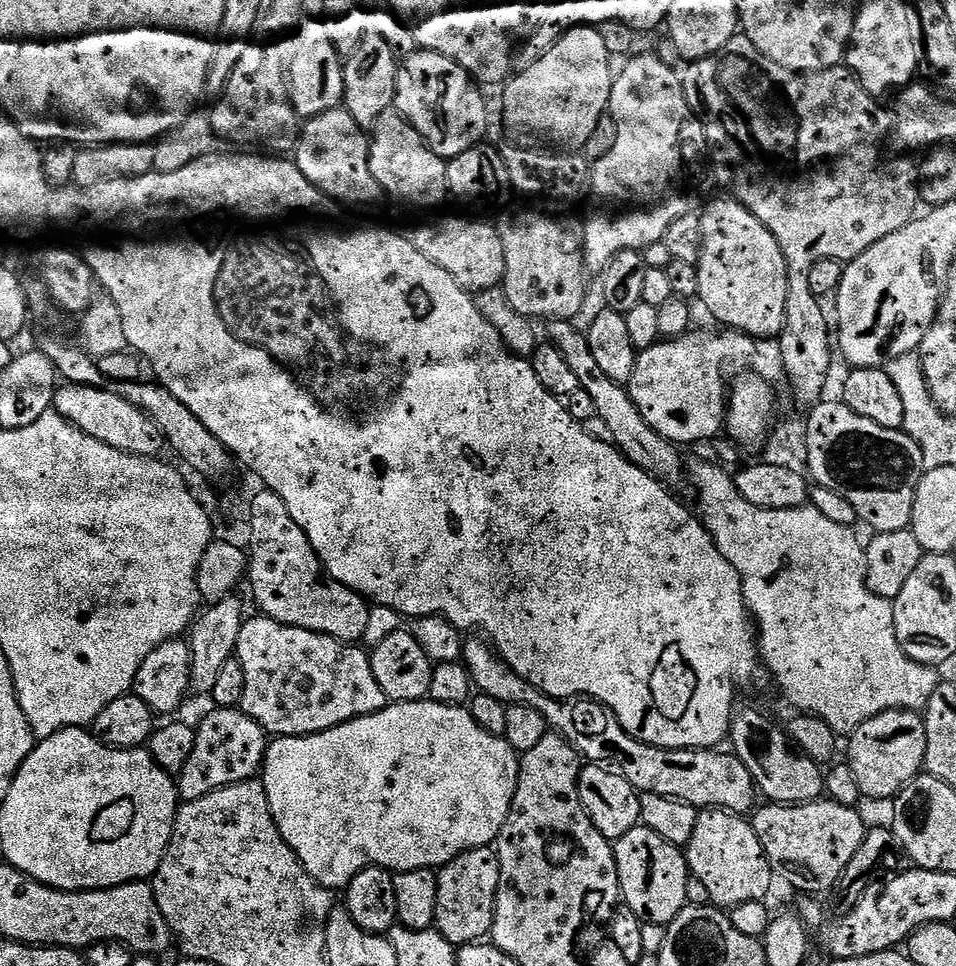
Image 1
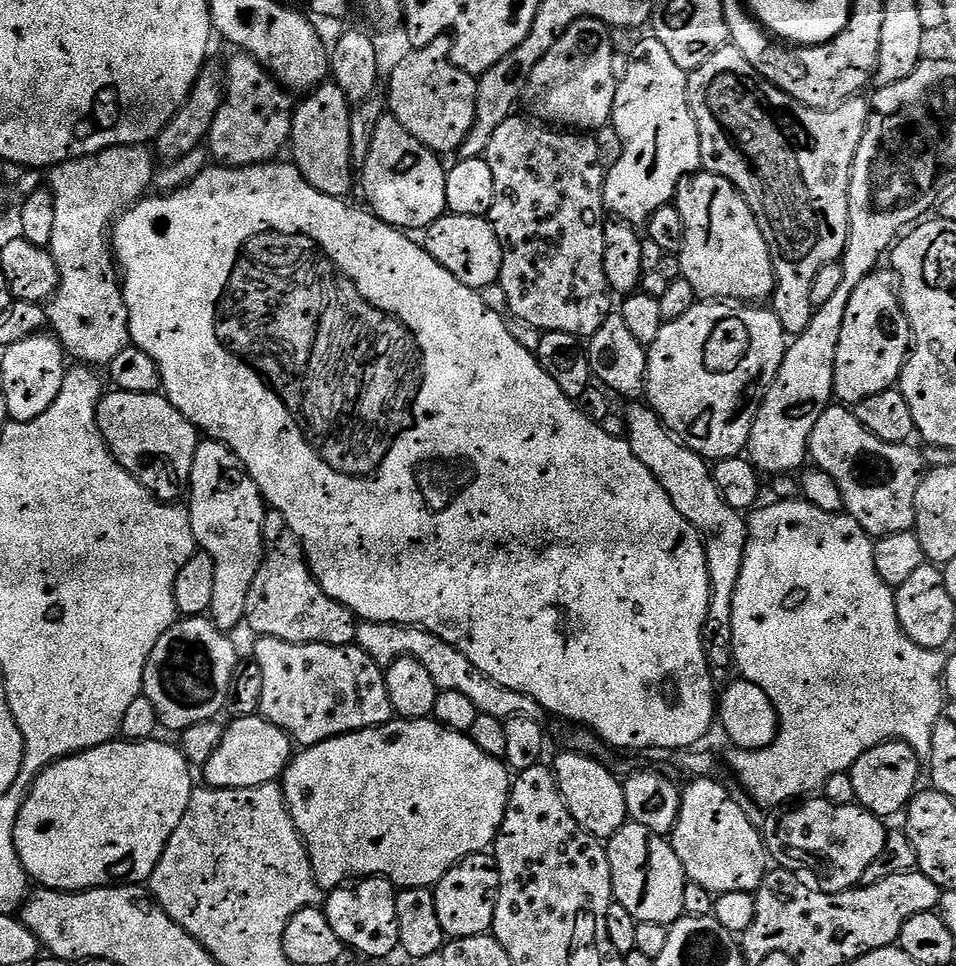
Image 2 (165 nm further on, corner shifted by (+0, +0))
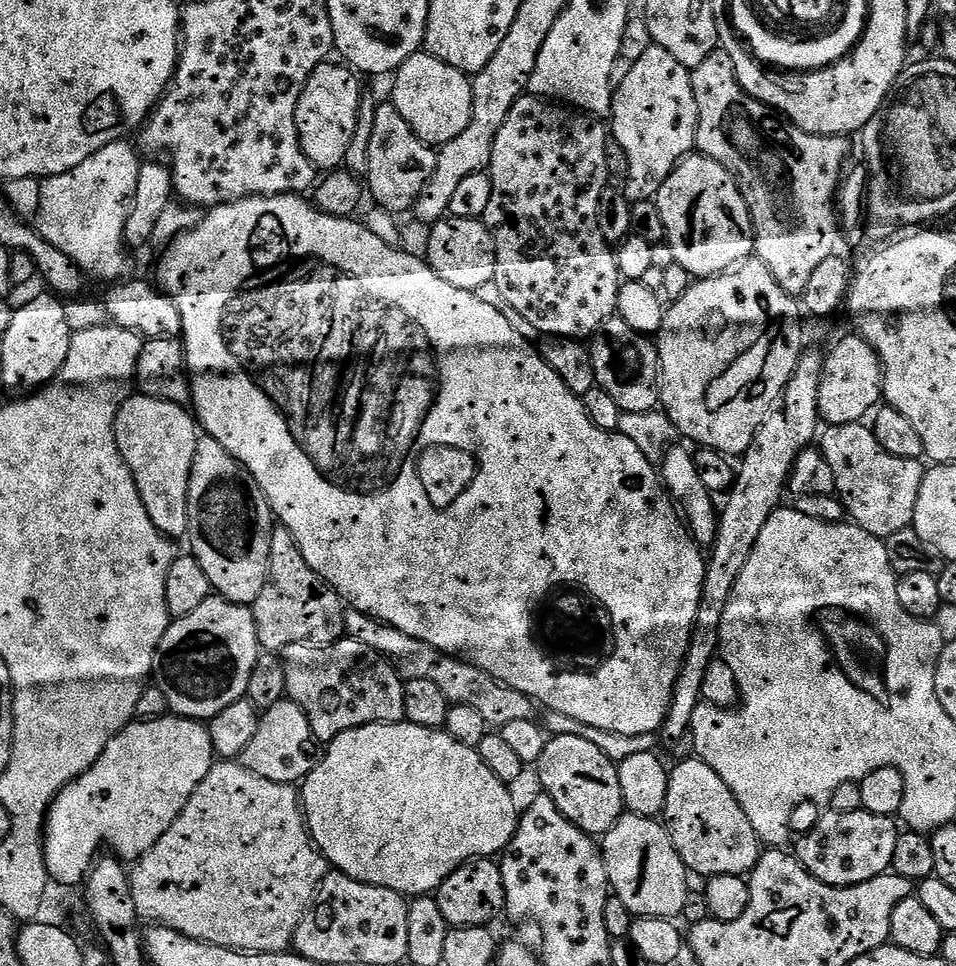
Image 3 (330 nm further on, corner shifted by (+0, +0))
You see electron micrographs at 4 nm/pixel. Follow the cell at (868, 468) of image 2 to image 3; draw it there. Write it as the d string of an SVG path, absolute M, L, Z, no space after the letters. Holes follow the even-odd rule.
M864 422L827 425L819 433L818 447L826 462L830 462L830 470L834 470L835 495L844 504L851 523L881 538L912 527L914 506L926 471L920 460L898 458L890 450L882 450L871 427Z

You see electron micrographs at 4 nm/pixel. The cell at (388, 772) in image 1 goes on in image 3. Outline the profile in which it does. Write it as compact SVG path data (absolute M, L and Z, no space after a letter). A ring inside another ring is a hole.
M401 722L399 724L367 724L361 728L355 728L354 730L346 730L342 734L338 734L338 738L334 738L332 743L327 745L326 751L328 752L319 757L316 762L315 768L312 773L302 781L302 807L304 809L304 819L308 826L308 833L312 835L312 843L316 845L317 849L324 855L324 859L328 861L329 865L335 871L345 872L350 878L354 878L358 882L366 882L370 886L382 886L383 888L389 888L395 892L399 892L401 896L405 898L415 898L418 896L427 896L435 893L437 888L442 886L442 882L446 878L450 878L450 874L454 874L454 870L458 870L468 860L478 860L481 858L496 858L503 853L507 848L508 843L514 838L516 833L516 822L518 819L518 807L512 801L513 789L509 785L504 784L500 779L491 772L486 766L486 762L482 762L482 758L476 753L475 748L470 746L462 746L462 742L458 742L454 738L450 738L450 734L438 728L427 728L426 726L418 726L417 724L409 724L407 722Z

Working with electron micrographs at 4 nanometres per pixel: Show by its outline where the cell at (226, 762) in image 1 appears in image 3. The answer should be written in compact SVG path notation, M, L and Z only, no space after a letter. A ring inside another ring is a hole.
M282 699L274 706L263 709L258 726L258 734L250 741L250 746L238 758L250 774L258 774L258 778L267 778L279 784L299 785L316 766L318 759L318 741L310 730L310 718L290 699Z

